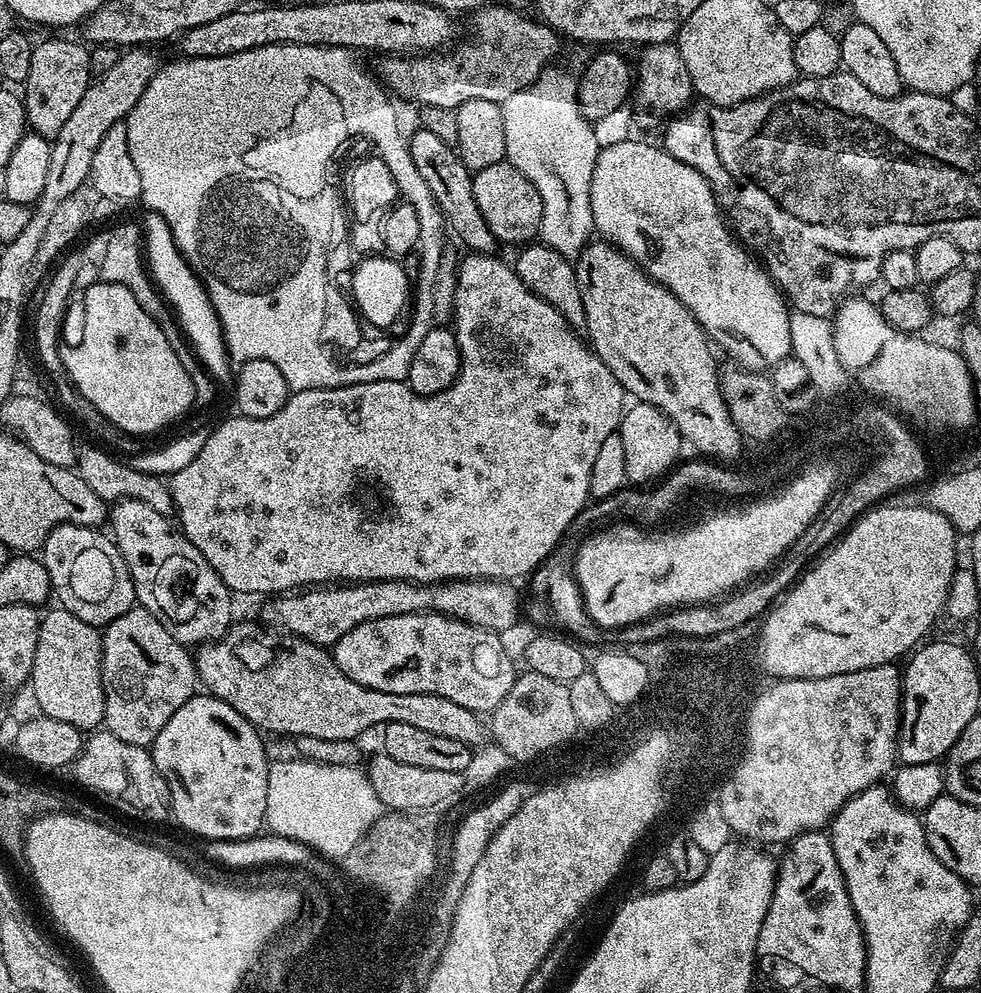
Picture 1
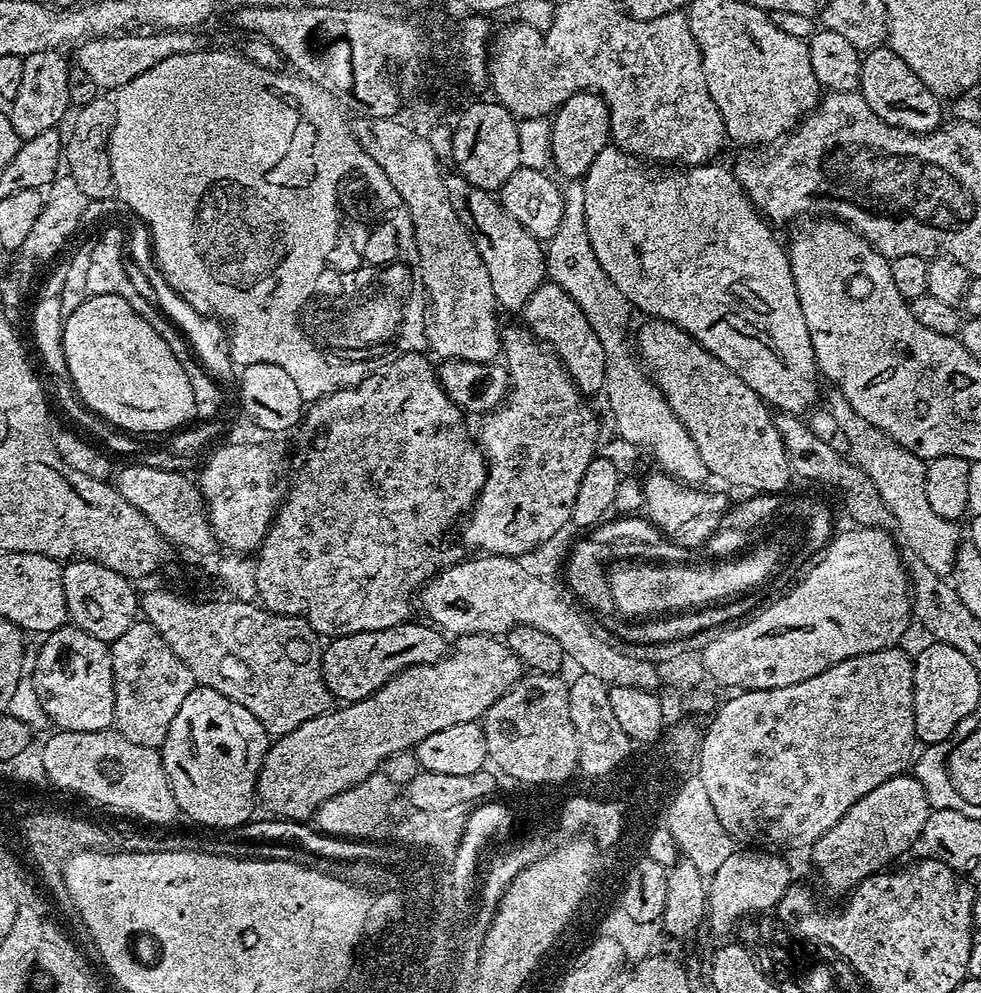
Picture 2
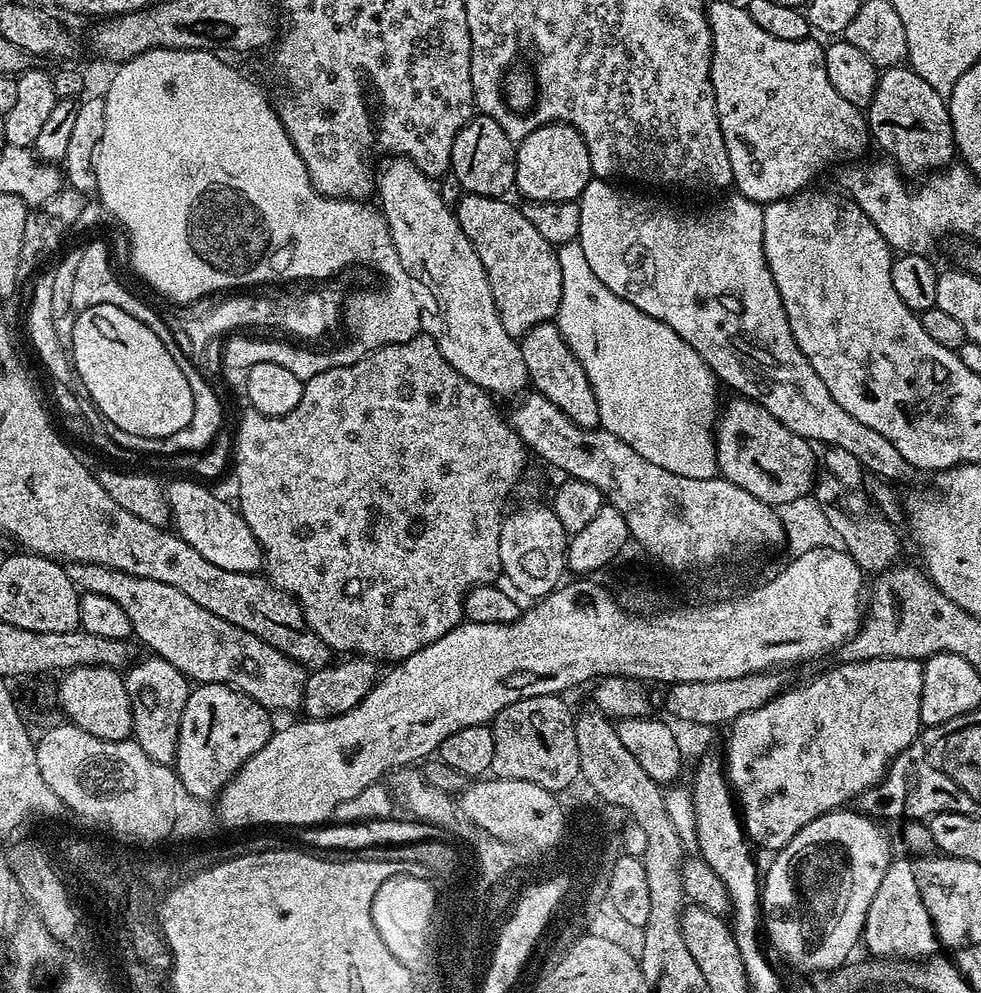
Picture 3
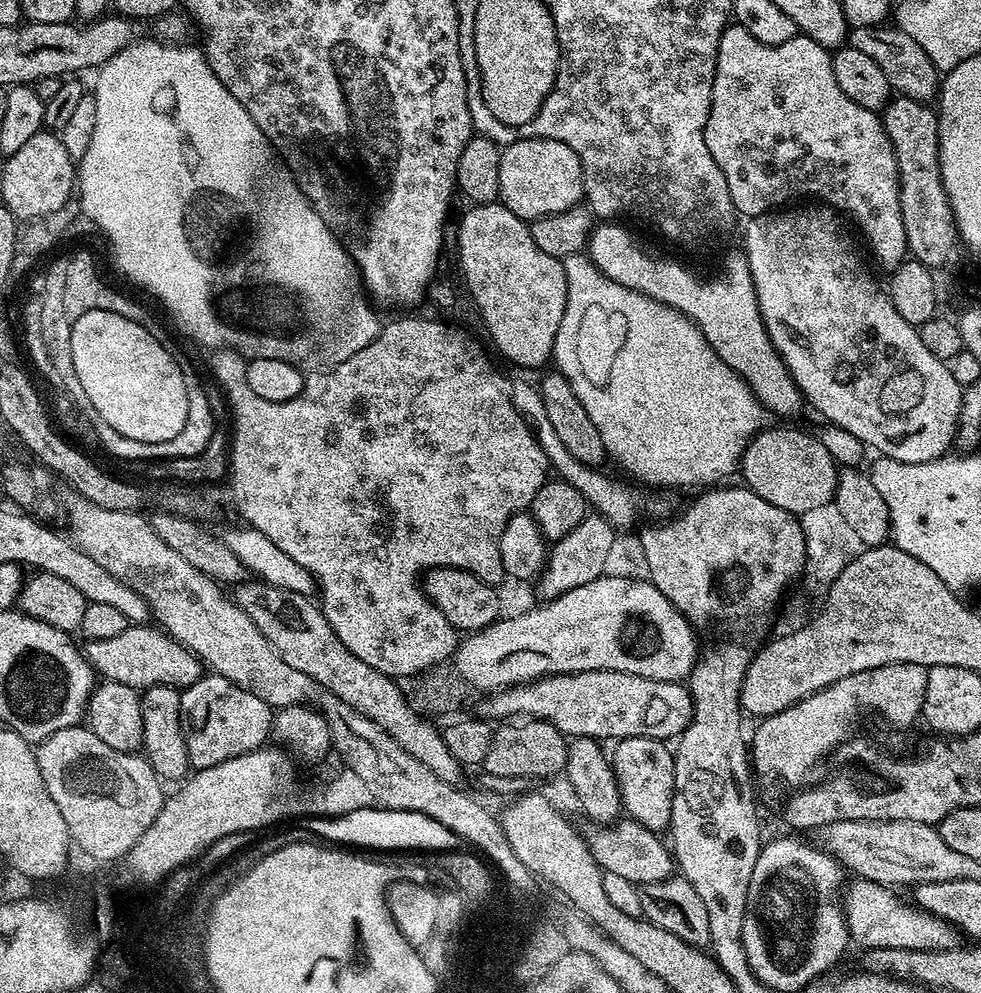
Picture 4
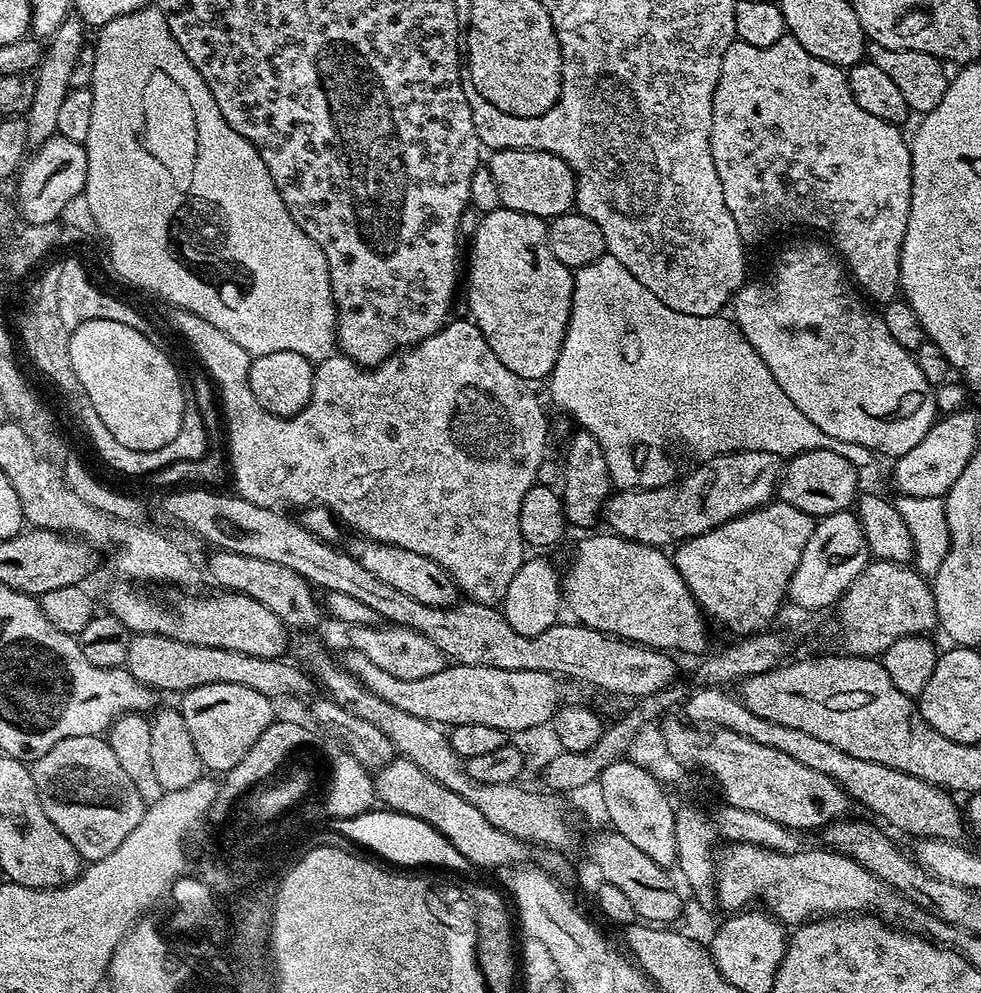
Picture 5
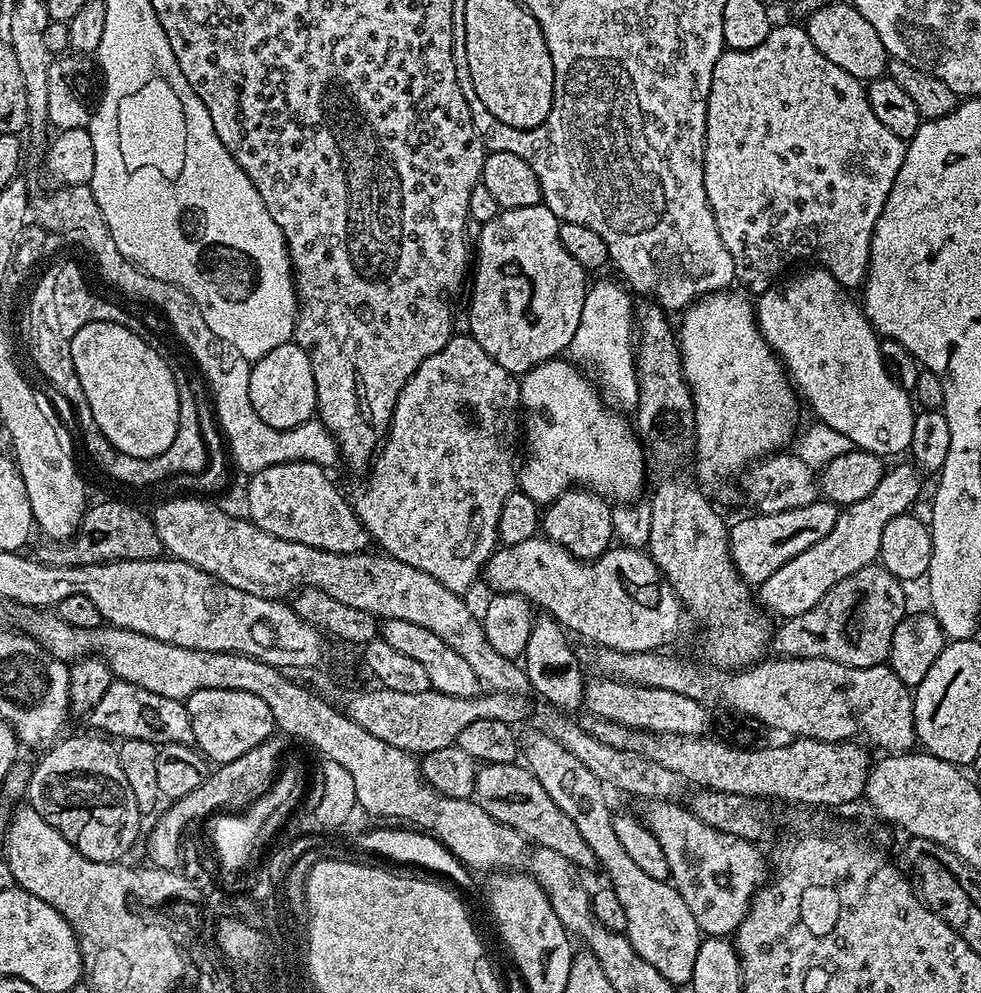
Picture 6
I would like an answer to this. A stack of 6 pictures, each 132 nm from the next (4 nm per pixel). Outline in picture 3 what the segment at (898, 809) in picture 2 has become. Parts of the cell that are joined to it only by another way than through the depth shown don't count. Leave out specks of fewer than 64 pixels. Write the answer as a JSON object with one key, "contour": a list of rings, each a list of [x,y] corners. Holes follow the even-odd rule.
{"contour":[[[848,810],[827,812],[802,826],[802,830],[771,857],[772,865],[762,876],[760,915],[767,947],[772,947],[790,967],[800,972],[831,974],[849,963],[851,956],[848,955],[861,943],[870,902],[874,902],[874,894],[878,894],[878,886],[894,854],[888,849],[887,834],[873,817],[858,810],[844,811]]]}

